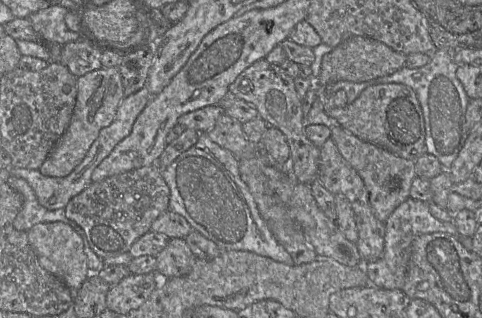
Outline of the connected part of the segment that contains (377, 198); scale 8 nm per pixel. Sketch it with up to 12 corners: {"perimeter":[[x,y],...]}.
{"perimeter":[[340,125],[331,139],[385,222],[410,198],[415,161]]}

